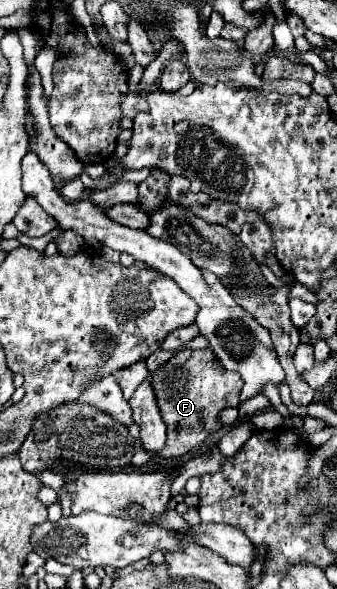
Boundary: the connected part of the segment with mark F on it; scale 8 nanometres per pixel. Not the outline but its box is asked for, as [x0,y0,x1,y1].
[133,349,242,467]

